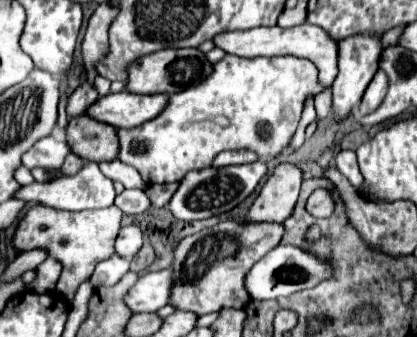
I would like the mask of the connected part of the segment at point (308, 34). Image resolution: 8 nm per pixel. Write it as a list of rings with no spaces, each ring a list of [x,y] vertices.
[[[302,24],[302,26],[294,26],[294,28],[280,28],[280,26],[252,28],[252,30],[238,30],[232,32],[222,32],[216,34],[212,38],[214,46],[228,52],[228,54],[236,54],[242,58],[258,58],[258,56],[304,56],[308,60],[312,60],[318,70],[320,70],[320,82],[330,86],[338,74],[338,42],[332,40],[322,28],[316,28],[312,24]]]

